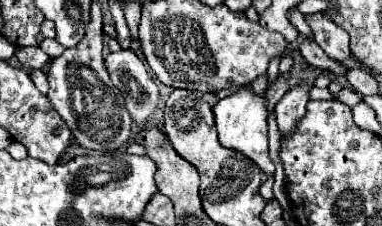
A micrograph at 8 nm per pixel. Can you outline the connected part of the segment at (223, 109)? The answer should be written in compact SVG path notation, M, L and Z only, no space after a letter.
M251 89L237 91L229 97L223 97L215 107L215 127L219 133L219 143L227 149L239 151L245 157L249 157L261 171L267 175L275 173L275 165L269 159L267 151L267 111L265 111L265 97L257 97L251 93Z

